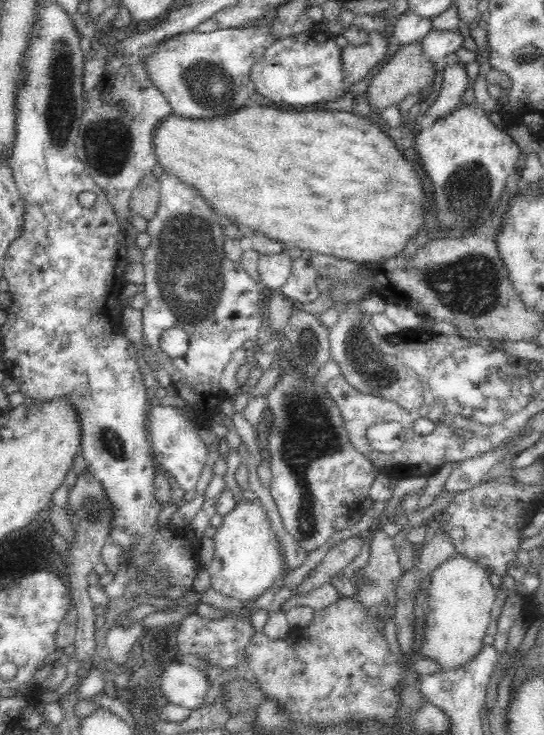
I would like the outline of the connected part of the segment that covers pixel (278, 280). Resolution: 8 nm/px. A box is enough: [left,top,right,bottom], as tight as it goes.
[257,252,292,290]

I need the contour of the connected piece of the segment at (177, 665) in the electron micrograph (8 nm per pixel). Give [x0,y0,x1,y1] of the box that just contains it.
[157,658,211,709]

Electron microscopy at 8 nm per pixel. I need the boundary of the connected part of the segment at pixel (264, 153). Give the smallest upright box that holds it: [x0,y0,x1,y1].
[151,102,426,263]

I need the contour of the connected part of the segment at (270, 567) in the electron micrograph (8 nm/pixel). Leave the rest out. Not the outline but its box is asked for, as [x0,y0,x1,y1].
[209,499,283,601]

